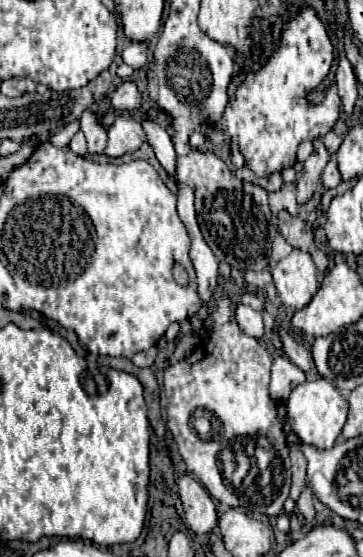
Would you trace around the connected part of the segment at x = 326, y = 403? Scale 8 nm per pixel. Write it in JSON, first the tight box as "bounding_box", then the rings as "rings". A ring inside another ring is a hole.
{"bounding_box":[285,378,347,450],"rings":[[[325,378],[305,382],[305,384],[297,386],[291,392],[285,408],[287,408],[287,422],[297,432],[297,436],[305,444],[313,444],[313,446],[323,448],[323,450],[331,448],[337,442],[337,438],[343,430],[343,424],[347,420],[347,402],[345,402],[345,398]]]}

